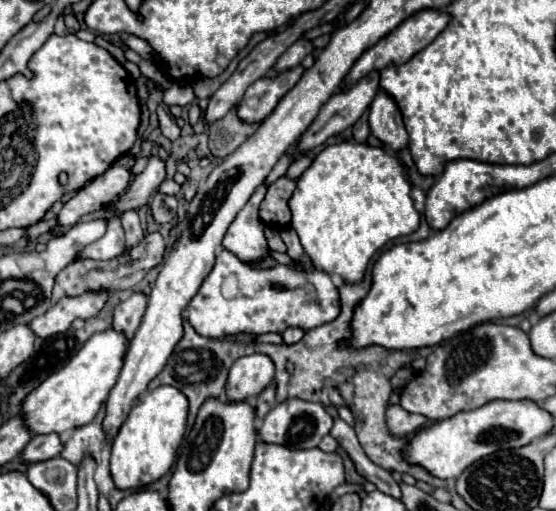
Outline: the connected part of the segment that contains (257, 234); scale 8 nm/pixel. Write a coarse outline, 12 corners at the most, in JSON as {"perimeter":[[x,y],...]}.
{"perimeter":[[261,184],[237,214],[223,248],[253,268],[273,268],[259,220]]}

